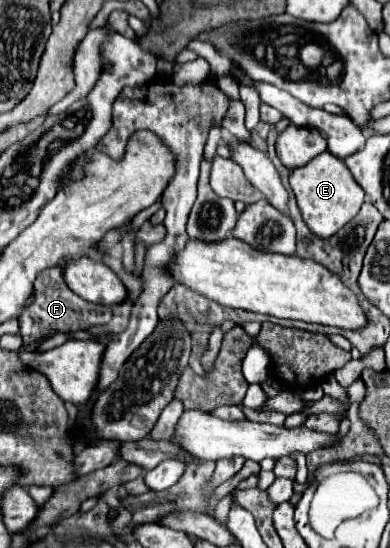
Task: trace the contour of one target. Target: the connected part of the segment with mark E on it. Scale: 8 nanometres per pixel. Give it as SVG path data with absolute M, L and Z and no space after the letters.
M328 150L324 154L318 154L306 166L294 168L290 172L290 188L298 200L304 222L320 238L336 234L348 220L352 220L358 214L364 202L364 190L358 186L358 182L344 166L344 162L330 154Z

